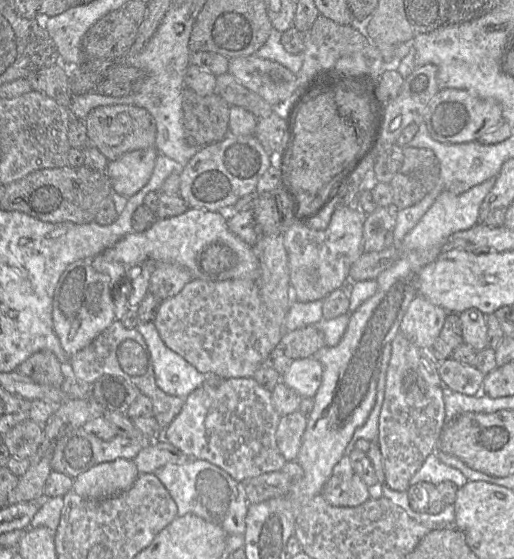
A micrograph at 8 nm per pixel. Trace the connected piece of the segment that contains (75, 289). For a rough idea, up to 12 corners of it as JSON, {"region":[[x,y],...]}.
{"region":[[78,260],[54,290],[69,357],[115,320],[108,275]]}

